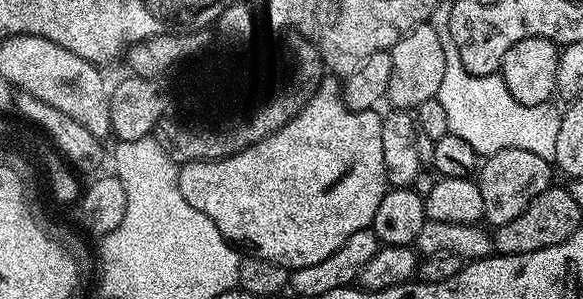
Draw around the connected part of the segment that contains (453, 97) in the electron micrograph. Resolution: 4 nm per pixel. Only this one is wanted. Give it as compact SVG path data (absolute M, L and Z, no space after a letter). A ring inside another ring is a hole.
M456 68L456 70L451 69L450 71L447 71L446 78L440 86L437 100L442 106L444 106L444 111L448 118L448 126L450 128L449 131L453 133L453 135L464 138L464 142L468 142L468 144L478 152L479 157L482 158L495 156L495 154L497 154L500 150L528 150L529 152L533 152L536 148L536 144L534 144L534 136L546 136L546 138L552 138L558 132L558 128L562 124L562 116L560 115L560 112L557 112L557 110L554 109L554 106L551 106L550 104L537 104L536 106L529 108L520 102L516 102L516 98L512 96L508 86L504 81L502 81L501 75L498 74L492 76L472 76L465 70L458 68Z

